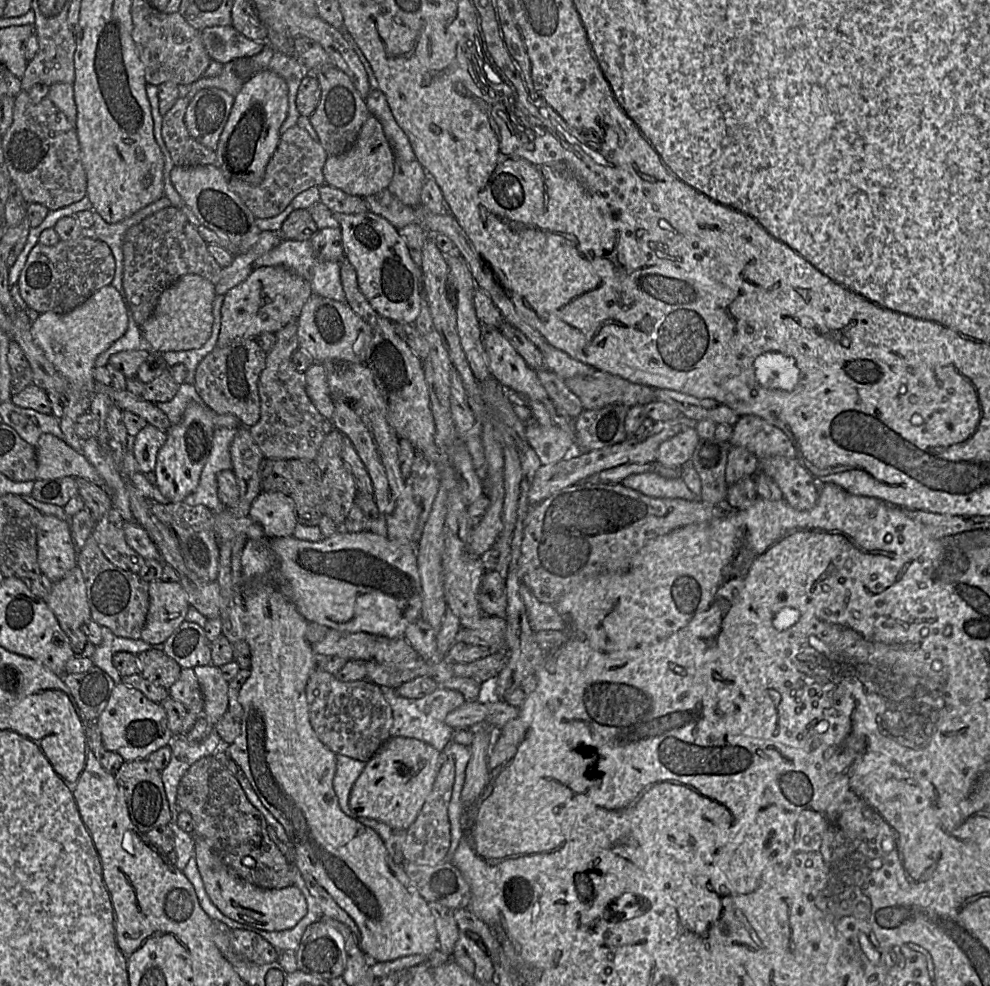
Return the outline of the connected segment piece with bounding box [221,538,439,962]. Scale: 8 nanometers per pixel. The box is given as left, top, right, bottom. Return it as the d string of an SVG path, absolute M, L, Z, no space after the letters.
M247 538L240 556L241 563L241 596L243 597L247 612L246 642L250 648L251 665L250 676L242 685L238 702L242 708L241 732L239 736L229 745L223 744L223 751L231 758L242 770L249 781L253 791L261 801L262 805L272 816L283 826L287 837L292 843L296 852L296 863L301 871L315 880L334 900L334 902L322 902L315 899L318 903L322 916L337 920L347 925L355 934L358 944L362 951L371 961L385 962L396 960L401 957L423 954L428 955L439 949L438 934L435 926L434 917L430 911L428 902L420 895L416 887L410 882L406 875L403 865L396 864L385 847L384 841L371 828L363 825L354 818L347 816L340 808L337 795L333 788L333 778L336 771L336 754L326 747L317 737L313 730L309 707L306 698L306 685L313 670L316 668L317 655L305 638L307 620L297 611L296 607L275 587L266 582L267 575L278 565L275 554L269 547L267 540L255 540Z

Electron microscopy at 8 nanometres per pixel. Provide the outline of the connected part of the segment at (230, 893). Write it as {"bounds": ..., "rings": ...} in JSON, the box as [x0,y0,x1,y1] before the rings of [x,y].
{"bounds":[194,838,306,931],"rings":[[[194,838],[194,857],[207,895],[226,917],[265,931],[282,931],[293,928],[306,915],[305,896],[296,886],[263,889],[241,879],[218,859],[202,838]]]}

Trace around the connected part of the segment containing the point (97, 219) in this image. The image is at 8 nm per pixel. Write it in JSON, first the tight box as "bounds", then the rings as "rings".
{"bounds":[81,195,171,299],"rings":[[[164,195],[159,200],[143,207],[132,216],[114,224],[105,222],[99,214],[94,213],[93,225],[90,228],[83,229],[81,236],[101,240],[110,247],[116,263],[115,275],[111,286],[120,292],[123,299],[125,297],[122,283],[124,262],[123,242],[126,232],[143,219],[171,205],[170,199]]]}

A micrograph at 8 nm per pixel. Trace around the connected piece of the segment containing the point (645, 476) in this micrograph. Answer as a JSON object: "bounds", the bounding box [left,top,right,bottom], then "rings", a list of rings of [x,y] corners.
{"bounds":[620,472,698,501],"rings":[[[644,472],[632,474],[620,484],[653,498],[681,498],[689,501],[698,499],[680,476],[668,479],[654,472]]]}

